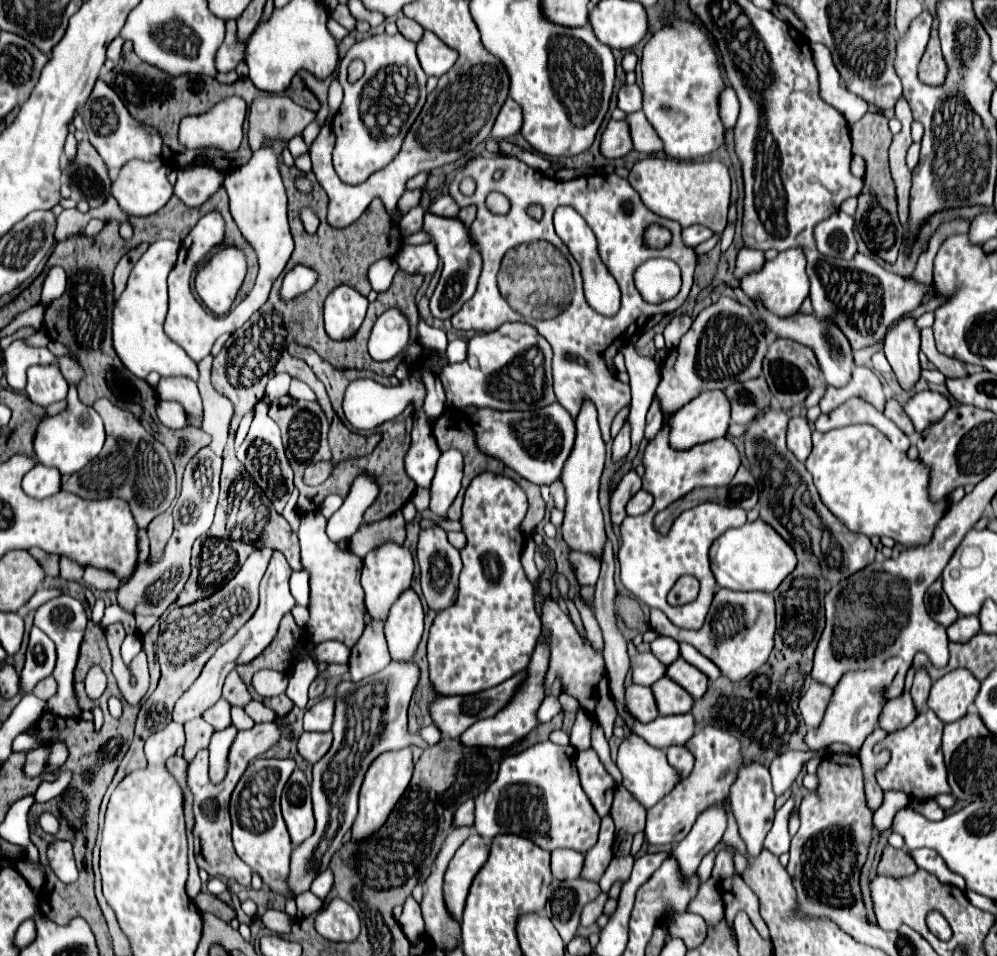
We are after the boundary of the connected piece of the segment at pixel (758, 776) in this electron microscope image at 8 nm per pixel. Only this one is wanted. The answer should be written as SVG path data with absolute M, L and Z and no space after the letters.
M750 762L750 764L742 764L738 768L738 776L730 788L730 800L732 800L732 812L734 818L738 822L738 832L750 852L750 856L756 856L758 850L762 850L764 838L768 834L768 830L772 828L772 820L774 820L774 790L772 790L772 782L770 782L770 772L766 766L758 764L758 762Z

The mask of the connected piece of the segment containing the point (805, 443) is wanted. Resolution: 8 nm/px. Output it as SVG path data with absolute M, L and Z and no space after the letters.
M792 416L790 418L788 434L786 434L788 448L802 462L806 460L806 456L810 454L810 448L812 448L810 434L812 434L812 430L808 426L808 418L806 416Z

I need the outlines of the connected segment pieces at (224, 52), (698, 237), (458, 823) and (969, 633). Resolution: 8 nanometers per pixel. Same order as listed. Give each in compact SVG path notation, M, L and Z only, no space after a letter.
M226 20L226 38L216 52L216 70L230 72L240 60L244 60L244 46L238 46L236 42L236 22Z
M688 226L688 228L682 228L682 242L686 244L686 246L690 246L690 248L694 248L694 246L698 246L700 242L704 242L704 240L708 240L708 238L712 238L714 236L714 232L710 230L710 228L706 228L706 226Z
M468 800L468 802L464 802L464 804L460 804L460 806L456 808L452 828L472 826L472 822L474 822L474 802L472 802L472 800Z
M958 616L958 620L946 628L946 634L952 642L966 642L978 632L980 632L978 616Z

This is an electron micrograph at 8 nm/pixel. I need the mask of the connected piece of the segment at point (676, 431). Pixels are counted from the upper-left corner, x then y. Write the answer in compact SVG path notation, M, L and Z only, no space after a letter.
M722 390L702 392L700 396L690 400L686 406L676 410L668 418L668 426L670 426L668 442L670 442L672 448L688 450L688 448L692 448L696 444L704 444L704 442L710 442L710 440L726 436L728 424L730 424L730 404L726 400L726 396L722 396Z

